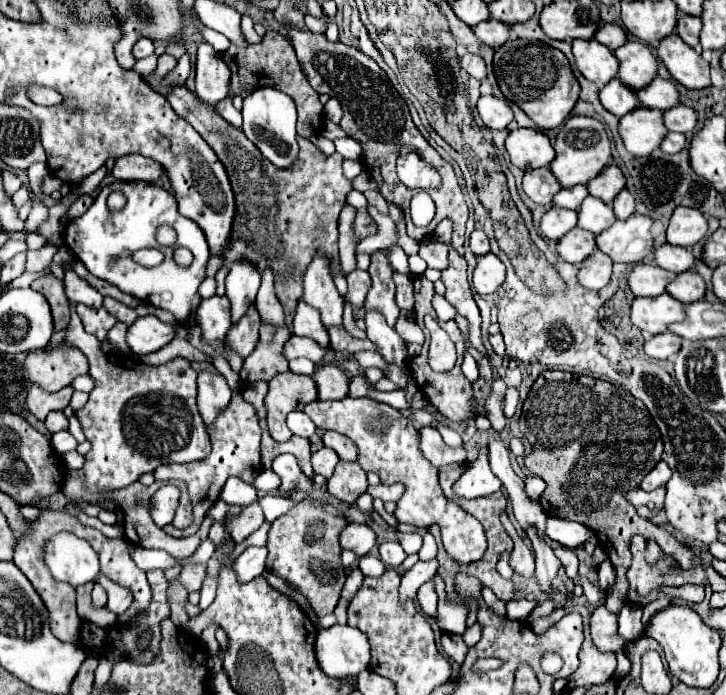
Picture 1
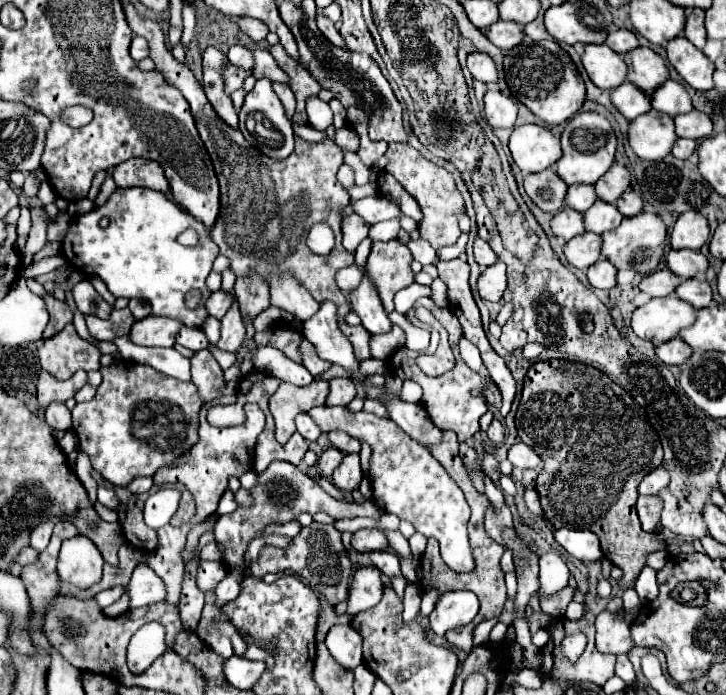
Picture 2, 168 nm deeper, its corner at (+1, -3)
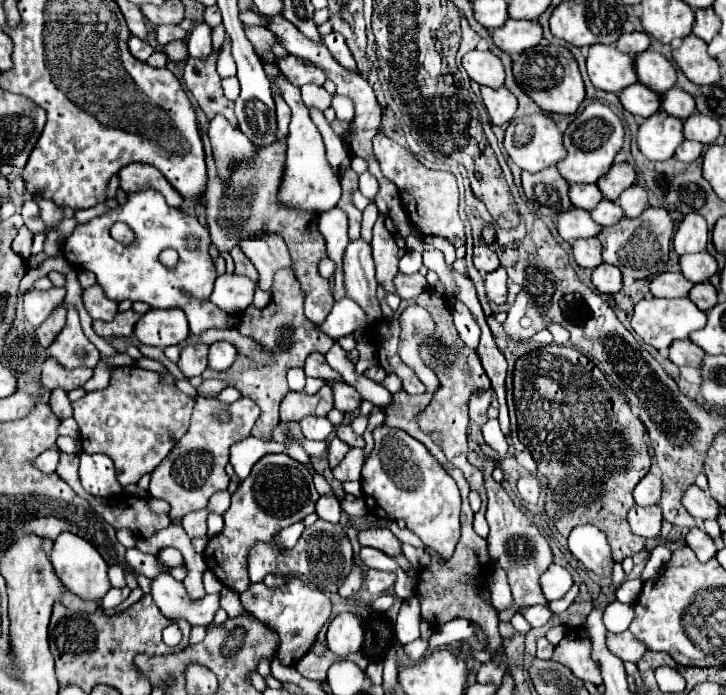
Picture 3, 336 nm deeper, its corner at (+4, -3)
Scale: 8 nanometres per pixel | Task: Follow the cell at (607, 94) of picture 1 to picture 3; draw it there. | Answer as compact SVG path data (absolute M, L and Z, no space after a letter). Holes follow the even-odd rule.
M634 83L634 85L626 87L620 93L620 101L626 111L630 111L636 117L644 117L644 119L654 115L656 111L660 111L660 105L662 105L660 95L656 91L650 91L642 83Z

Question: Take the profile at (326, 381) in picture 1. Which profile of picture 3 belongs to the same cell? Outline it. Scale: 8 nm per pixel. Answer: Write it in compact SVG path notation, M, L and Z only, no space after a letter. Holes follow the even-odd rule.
M336 383L332 389L334 389L334 407L338 411L342 411L342 413L354 413L360 407L362 397L348 383Z

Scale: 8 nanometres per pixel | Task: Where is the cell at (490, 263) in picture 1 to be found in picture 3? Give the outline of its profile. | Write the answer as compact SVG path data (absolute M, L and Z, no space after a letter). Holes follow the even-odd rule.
M498 267L496 271L488 273L486 275L486 293L488 293L488 299L502 305L506 303L506 297L508 297L508 277L506 277L506 269L504 267Z

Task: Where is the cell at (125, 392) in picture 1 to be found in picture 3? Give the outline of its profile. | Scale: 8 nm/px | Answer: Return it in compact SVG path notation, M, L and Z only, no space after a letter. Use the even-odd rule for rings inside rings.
M116 367L112 371L110 385L100 391L90 391L82 399L72 403L74 419L80 425L80 443L86 453L104 453L116 465L116 477L120 485L138 483L138 479L146 473L152 473L160 461L172 451L178 439L188 431L190 415L194 401L184 395L174 385L164 385L154 371L146 371L142 367Z

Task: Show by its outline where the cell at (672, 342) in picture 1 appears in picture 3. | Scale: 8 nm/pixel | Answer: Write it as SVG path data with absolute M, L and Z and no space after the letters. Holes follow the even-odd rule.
M684 339L684 341L674 341L672 347L670 347L670 355L668 359L682 367L682 365L688 365L688 367L700 367L702 365L702 357L706 353L702 349L698 349L690 339Z

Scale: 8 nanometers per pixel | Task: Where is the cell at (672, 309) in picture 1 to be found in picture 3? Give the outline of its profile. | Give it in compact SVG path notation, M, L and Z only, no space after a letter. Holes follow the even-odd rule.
M688 297L682 299L642 299L634 307L632 317L632 329L644 339L644 343L656 347L658 351L664 351L672 345L676 339L688 339L692 331L698 331L706 325L706 313L700 311Z

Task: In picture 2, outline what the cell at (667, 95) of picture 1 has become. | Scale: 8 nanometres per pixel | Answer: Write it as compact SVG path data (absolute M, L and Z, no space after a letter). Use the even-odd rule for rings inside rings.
M665 81L661 87L655 89L651 95L651 105L655 111L667 113L667 115L677 115L677 113L687 113L693 109L691 97L687 95L685 87L677 81Z

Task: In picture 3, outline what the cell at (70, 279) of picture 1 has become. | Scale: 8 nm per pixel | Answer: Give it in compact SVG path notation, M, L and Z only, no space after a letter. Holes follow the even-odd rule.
M100 285L84 289L82 299L84 299L84 307L92 315L92 319L108 321L108 319L114 319L116 313L118 313L118 303L108 299Z

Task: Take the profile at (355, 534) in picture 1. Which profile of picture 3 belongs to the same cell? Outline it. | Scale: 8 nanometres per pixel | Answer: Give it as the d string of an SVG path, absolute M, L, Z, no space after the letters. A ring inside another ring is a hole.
M370 527L370 529L360 531L358 541L360 541L360 545L380 549L390 557L398 557L402 553L400 539L390 529L384 529L384 527Z

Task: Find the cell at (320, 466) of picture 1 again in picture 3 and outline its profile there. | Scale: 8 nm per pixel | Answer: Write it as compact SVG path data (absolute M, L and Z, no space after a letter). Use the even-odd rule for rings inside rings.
M334 437L330 441L330 445L328 445L328 461L330 461L330 467L336 467L344 459L344 455L348 451L350 451L350 447L344 441L340 441L338 437Z

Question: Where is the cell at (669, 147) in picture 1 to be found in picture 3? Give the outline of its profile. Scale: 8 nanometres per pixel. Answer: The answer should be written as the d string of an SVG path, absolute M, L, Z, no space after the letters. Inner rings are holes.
M684 141L684 143L678 147L676 157L682 159L682 161L686 161L686 163L690 163L690 161L696 161L696 159L702 155L702 149L704 149L704 145L698 143L698 141Z

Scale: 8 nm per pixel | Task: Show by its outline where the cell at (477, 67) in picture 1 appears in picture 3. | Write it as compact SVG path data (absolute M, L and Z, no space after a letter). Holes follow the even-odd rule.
M470 51L462 57L462 67L478 85L502 87L504 85L504 67L502 61L492 51Z

